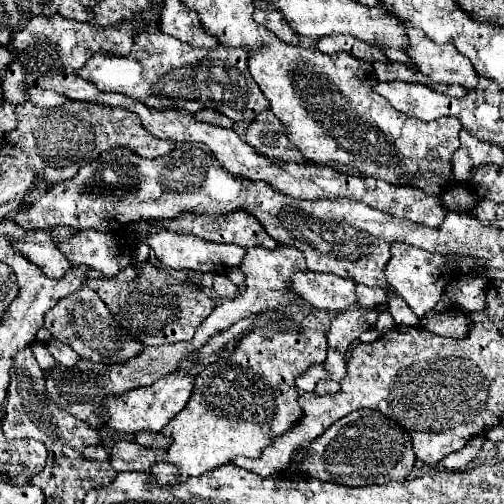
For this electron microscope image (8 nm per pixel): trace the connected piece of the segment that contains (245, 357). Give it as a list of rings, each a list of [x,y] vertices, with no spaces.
[[[256,327],[238,345],[230,351],[228,357],[218,357],[210,363],[202,373],[194,377],[194,391],[186,403],[186,407],[170,419],[170,423],[160,431],[164,437],[172,439],[170,447],[164,449],[148,449],[136,441],[116,441],[110,449],[110,465],[116,471],[150,471],[154,465],[166,461],[176,465],[182,475],[202,475],[212,467],[224,465],[232,461],[236,455],[258,457],[262,449],[280,433],[286,433],[298,419],[298,389],[294,385],[294,377],[308,369],[314,363],[322,363],[326,359],[326,335],[318,329],[298,329],[298,331],[280,331],[272,327]]]

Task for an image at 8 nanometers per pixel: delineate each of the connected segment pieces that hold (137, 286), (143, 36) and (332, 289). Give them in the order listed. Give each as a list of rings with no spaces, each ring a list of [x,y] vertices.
[[[148,259],[146,263],[128,265],[114,279],[110,277],[88,279],[86,285],[90,285],[100,295],[110,313],[118,319],[118,323],[122,323],[122,327],[126,327],[144,345],[158,347],[190,341],[198,325],[214,309],[214,301],[206,293],[202,291],[190,293],[190,289],[178,289],[174,281],[178,281],[176,271],[164,269],[154,259]]]
[[[146,31],[134,37],[134,47],[128,55],[116,57],[112,53],[94,53],[90,61],[86,61],[86,65],[78,71],[78,75],[94,83],[100,91],[128,95],[150,109],[184,109],[190,113],[196,113],[202,109],[214,109],[234,121],[254,121],[256,115],[268,109],[268,101],[248,71],[248,55],[250,55],[248,49],[242,49],[242,47],[228,49],[220,45],[216,49],[198,49],[162,31],[154,31],[154,33]]]
[[[298,271],[290,279],[290,289],[298,293],[310,305],[320,309],[348,309],[356,303],[354,293],[356,281],[342,279],[334,273],[314,273],[314,271]]]

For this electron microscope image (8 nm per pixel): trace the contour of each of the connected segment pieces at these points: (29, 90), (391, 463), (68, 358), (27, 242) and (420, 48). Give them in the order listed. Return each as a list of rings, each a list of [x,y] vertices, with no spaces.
[[[26,85],[24,93],[26,93],[26,97],[28,97],[28,101],[30,101],[32,105],[38,105],[38,107],[42,107],[42,109],[46,109],[46,107],[58,107],[58,105],[64,105],[66,101],[70,101],[68,97],[64,97],[64,95],[56,93],[56,91],[38,89],[38,87],[34,87],[34,85]]]
[[[362,409],[338,419],[320,437],[316,437],[308,447],[306,461],[298,465],[298,471],[314,479],[344,485],[380,485],[398,479],[404,481],[412,473],[414,463],[416,457],[410,447],[410,435],[386,415],[374,409]]]
[[[52,339],[48,345],[48,351],[52,353],[52,357],[58,361],[58,363],[62,363],[62,365],[76,365],[78,361],[80,361],[80,357],[68,347],[68,345],[64,345],[62,341],[56,341],[56,339]]]
[[[36,231],[34,235],[26,237],[24,241],[16,241],[14,247],[28,257],[32,263],[36,263],[48,277],[60,279],[70,269],[70,261],[62,257],[62,253],[56,249],[56,245],[50,241],[48,233]]]
[[[410,23],[404,25],[408,27],[410,37],[408,55],[412,57],[420,73],[436,83],[458,83],[466,91],[476,89],[478,73],[474,73],[470,61],[460,55],[454,45],[434,43],[420,29],[414,29]]]

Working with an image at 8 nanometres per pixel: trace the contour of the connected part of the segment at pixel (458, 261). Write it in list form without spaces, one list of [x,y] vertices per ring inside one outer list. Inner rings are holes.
[[[392,243],[390,247],[390,259],[384,267],[384,275],[386,281],[394,287],[394,291],[404,297],[404,301],[410,305],[410,309],[422,319],[426,311],[434,309],[436,303],[440,301],[440,297],[444,295],[446,287],[456,281],[458,277],[466,277],[466,275],[478,275],[482,279],[486,277],[486,269],[482,267],[482,263],[476,261],[476,257],[442,257],[438,253],[426,253],[424,249],[416,249],[404,243]]]

